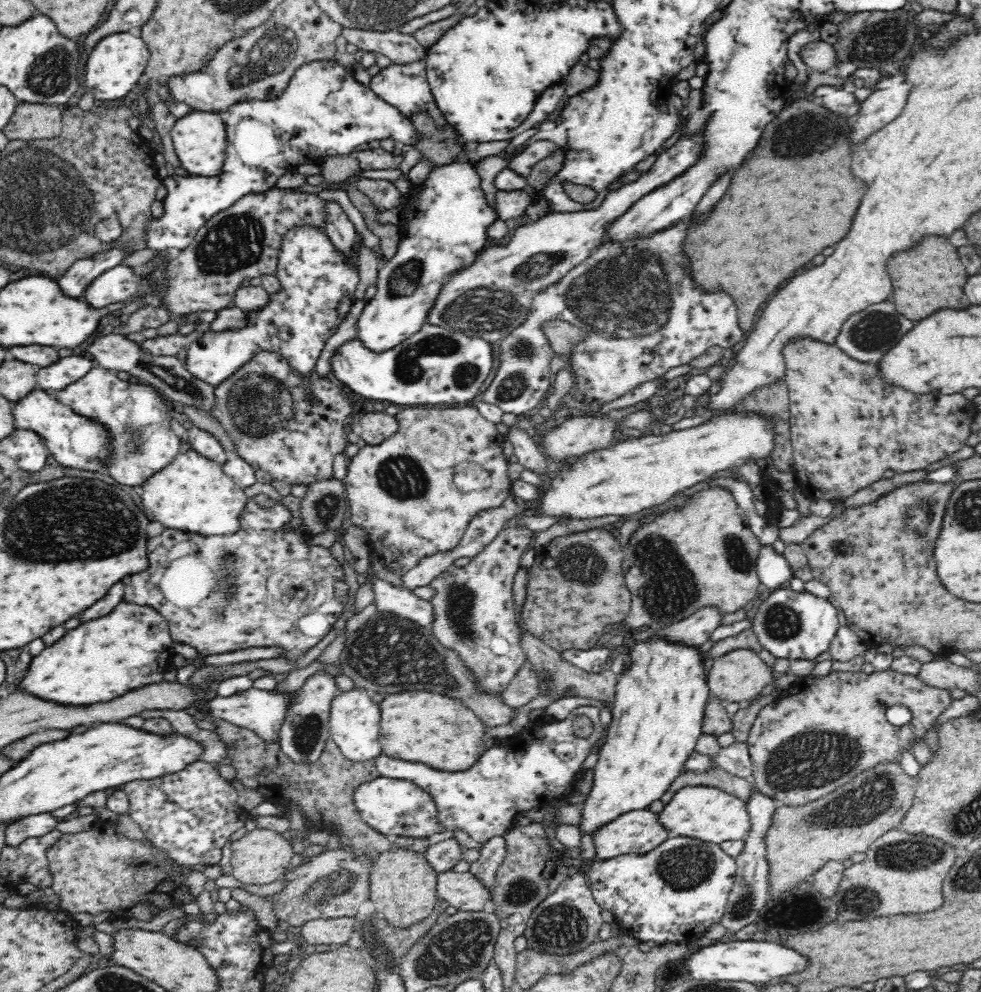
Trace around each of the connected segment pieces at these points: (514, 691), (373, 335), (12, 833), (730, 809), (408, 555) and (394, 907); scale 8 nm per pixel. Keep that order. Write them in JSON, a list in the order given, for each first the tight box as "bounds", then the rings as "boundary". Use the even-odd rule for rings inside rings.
[{"bounds":[501,663,540,709],"boundary":[[[527,663],[518,669],[518,672],[506,687],[506,690],[501,692],[502,699],[504,699],[506,705],[513,709],[519,709],[524,704],[528,704],[538,695],[540,695],[538,673]]]},{"bounds":[357,160,497,352],"boundary":[[[456,160],[450,164],[434,166],[426,180],[408,194],[408,200],[399,206],[401,218],[398,226],[401,239],[396,255],[383,263],[377,274],[377,291],[374,298],[366,302],[357,321],[357,339],[374,352],[384,352],[394,348],[403,340],[418,332],[428,318],[444,282],[450,274],[470,266],[485,250],[486,230],[497,219],[494,209],[488,205],[481,178],[471,163]]]},{"bounds":[5,813,59,846],"boundary":[[[50,813],[33,814],[11,822],[5,830],[5,846],[18,846],[24,839],[44,836],[54,830],[59,822]]]},{"bounds":[658,786,752,844],"boundary":[[[685,786],[677,790],[659,812],[658,820],[673,836],[686,836],[704,842],[720,844],[733,840],[745,840],[752,830],[746,802],[714,786]]]},{"bounds":[342,406,513,576],"boundary":[[[465,406],[464,408],[406,408],[395,415],[398,423],[398,430],[374,446],[366,444],[358,454],[348,459],[348,474],[342,481],[347,491],[348,508],[352,525],[362,528],[368,534],[368,546],[373,555],[384,559],[385,565],[390,572],[396,576],[404,576],[410,568],[414,568],[422,558],[432,556],[436,552],[448,552],[456,548],[462,540],[467,527],[474,519],[474,516],[487,508],[498,508],[506,498],[512,494],[513,484],[508,477],[508,459],[503,454],[502,443],[505,436],[496,431],[496,424],[488,421],[476,407]]]},{"bounds":[368,847,441,930],"boundary":[[[398,847],[384,851],[374,860],[368,882],[369,899],[374,904],[375,912],[400,930],[424,920],[441,904],[437,895],[437,874],[423,854]]]}]

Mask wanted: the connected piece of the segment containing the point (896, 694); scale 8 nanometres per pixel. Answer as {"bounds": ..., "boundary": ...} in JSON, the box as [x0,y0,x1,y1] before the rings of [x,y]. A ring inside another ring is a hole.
{"bounds":[746,669,952,807],"boundary":[[[892,669],[875,670],[872,674],[866,674],[862,670],[832,670],[826,676],[800,676],[787,689],[781,691],[772,703],[766,704],[752,724],[749,738],[746,740],[753,766],[751,780],[762,794],[781,800],[786,806],[795,807],[814,802],[846,784],[856,774],[874,768],[880,762],[899,760],[900,752],[904,748],[912,749],[914,738],[926,739],[926,734],[937,724],[936,718],[952,702],[949,690],[925,683],[918,675],[904,674]],[[896,705],[904,705],[912,712],[910,724],[898,728],[886,720],[884,712]]]}

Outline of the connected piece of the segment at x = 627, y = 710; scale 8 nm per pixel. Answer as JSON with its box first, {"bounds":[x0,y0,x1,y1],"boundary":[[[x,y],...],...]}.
{"bounds":[578,637,710,836],"boundary":[[[652,637],[645,641],[628,642],[623,649],[630,657],[630,668],[622,668],[618,675],[611,721],[606,727],[606,739],[599,750],[599,759],[593,767],[593,787],[581,806],[582,818],[578,822],[580,832],[590,836],[596,829],[625,812],[646,809],[654,800],[660,799],[682,774],[686,760],[695,751],[698,739],[703,734],[701,722],[710,697],[704,652],[697,646],[674,643],[664,637]]]}

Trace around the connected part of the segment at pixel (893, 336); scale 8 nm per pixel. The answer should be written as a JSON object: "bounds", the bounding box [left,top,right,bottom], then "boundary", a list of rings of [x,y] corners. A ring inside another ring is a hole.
{"bounds":[835,302,912,363],"boundary":[[[880,302],[873,304],[851,314],[842,325],[835,345],[848,356],[860,362],[876,363],[886,354],[900,339],[912,328],[912,320],[904,318],[900,312],[896,312],[892,302]]]}

